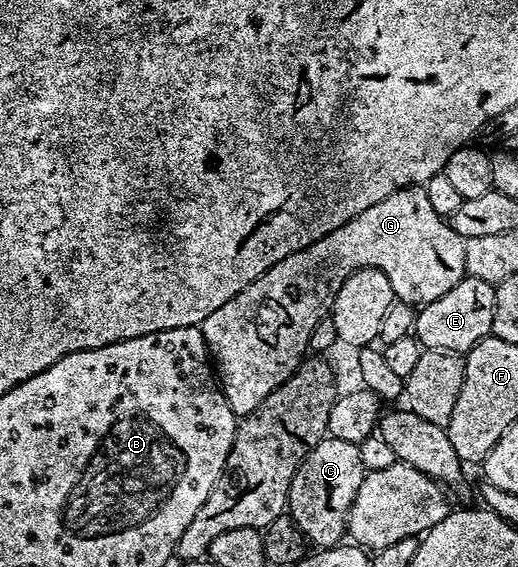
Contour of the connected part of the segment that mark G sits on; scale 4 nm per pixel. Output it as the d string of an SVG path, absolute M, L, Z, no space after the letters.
M416 185L402 187L397 193L385 197L385 201L377 201L377 205L369 205L369 209L365 209L365 213L357 213L357 217L345 221L345 225L341 225L341 229L333 229L333 233L321 237L321 241L313 241L313 245L309 245L297 253L289 253L289 257L277 261L277 265L273 265L265 273L261 273L261 277L257 277L257 281L245 285L245 289L241 289L241 293L237 293L237 297L229 297L229 301L225 301L225 305L221 305L221 309L213 309L213 313L209 313L209 317L205 317L205 321L201 324L201 330L207 342L207 350L213 360L219 385L223 389L223 396L229 401L229 409L233 409L236 417L253 413L253 409L257 409L257 405L261 405L261 401L265 397L269 397L269 393L273 389L281 386L299 368L300 363L308 354L307 346L311 343L311 334L318 329L322 319L324 322L328 318L333 301L337 297L337 289L341 289L341 285L345 285L347 278L357 269L366 267L381 269L389 277L389 283L393 285L393 293L398 302L412 305L432 303L437 301L437 297L445 297L445 293L449 293L449 289L453 289L453 285L457 285L457 281L461 281L467 275L465 247L464 239L451 227L450 222L433 210L433 204L429 202L429 197L425 197L423 186Z

